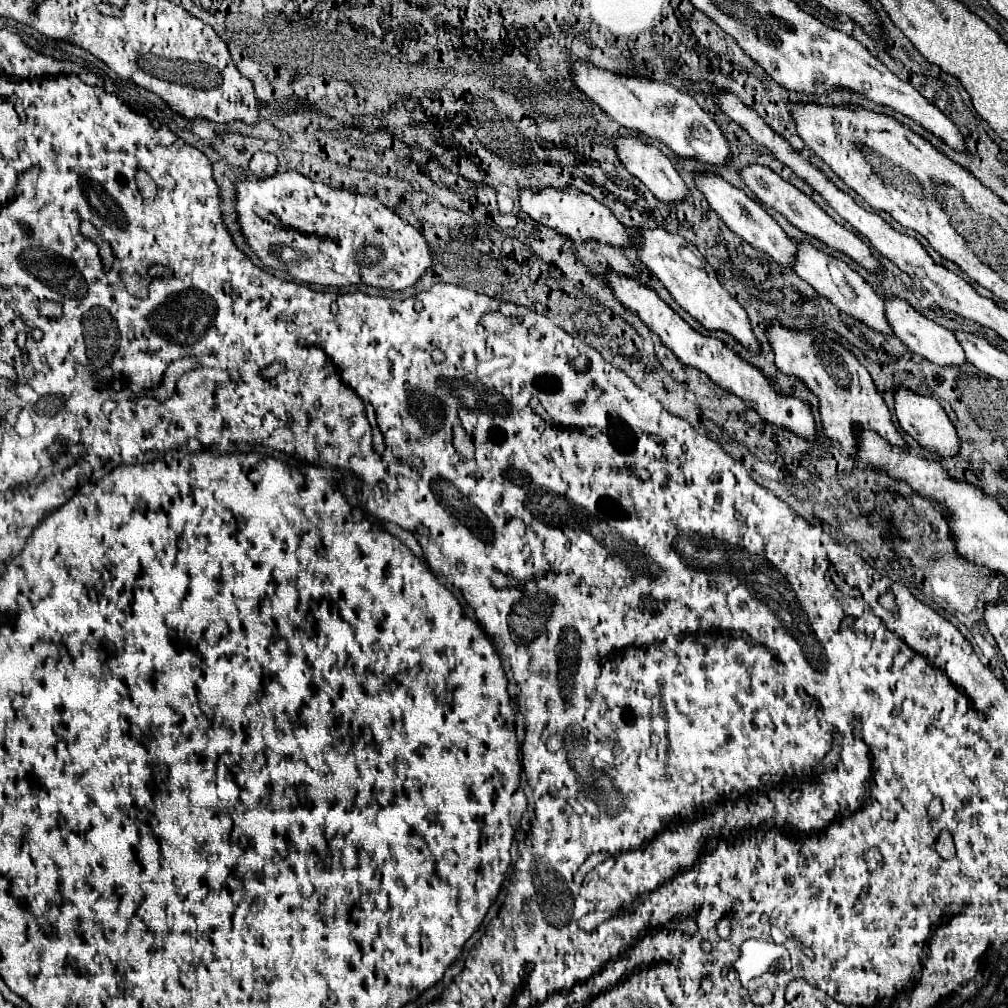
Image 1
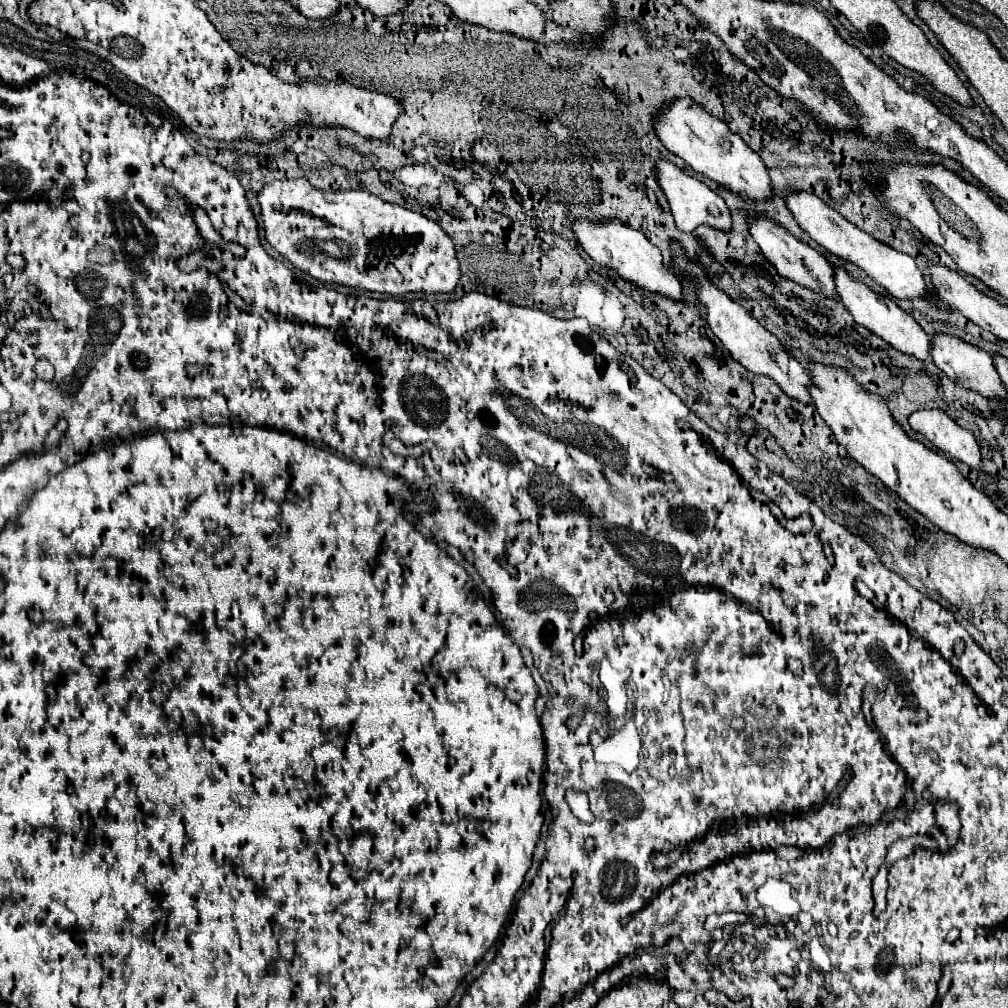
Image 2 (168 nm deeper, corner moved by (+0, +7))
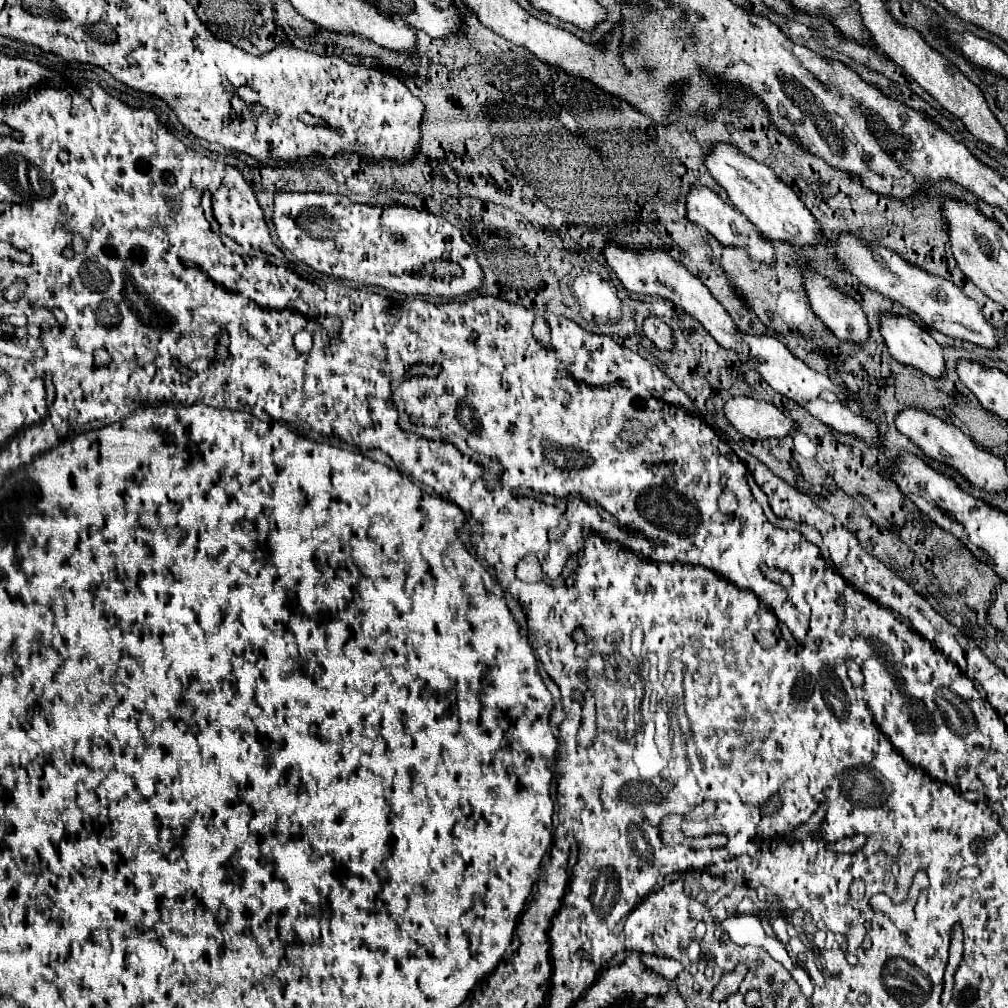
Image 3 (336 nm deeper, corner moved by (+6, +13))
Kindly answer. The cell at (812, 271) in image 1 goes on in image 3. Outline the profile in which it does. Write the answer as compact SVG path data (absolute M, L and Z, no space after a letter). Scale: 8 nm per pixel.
M891 311L879 313L879 331L881 331L893 359L897 359L903 365L911 365L923 373L929 373L935 379L939 379L943 375L945 359L943 359L941 345L929 335L927 329L921 329L913 319L909 319L907 315L891 313Z

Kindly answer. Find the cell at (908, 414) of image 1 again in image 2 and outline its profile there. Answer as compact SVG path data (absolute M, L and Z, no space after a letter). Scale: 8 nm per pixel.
M915 411L909 417L909 425L913 431L925 435L943 453L949 453L975 471L983 469L981 451L975 435L959 427L951 417L943 415L943 411Z

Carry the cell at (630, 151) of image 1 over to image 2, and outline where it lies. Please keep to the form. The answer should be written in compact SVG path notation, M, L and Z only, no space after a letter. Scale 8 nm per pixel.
M667 159L657 161L655 169L657 169L659 185L661 185L663 193L667 195L667 201L671 205L675 223L677 223L677 227L681 231L695 231L701 225L707 225L707 227L713 227L713 229L721 229L721 231L731 231L731 211L729 211L729 207L703 181L699 181L695 177L689 177L687 173L683 173L679 167L675 167Z

